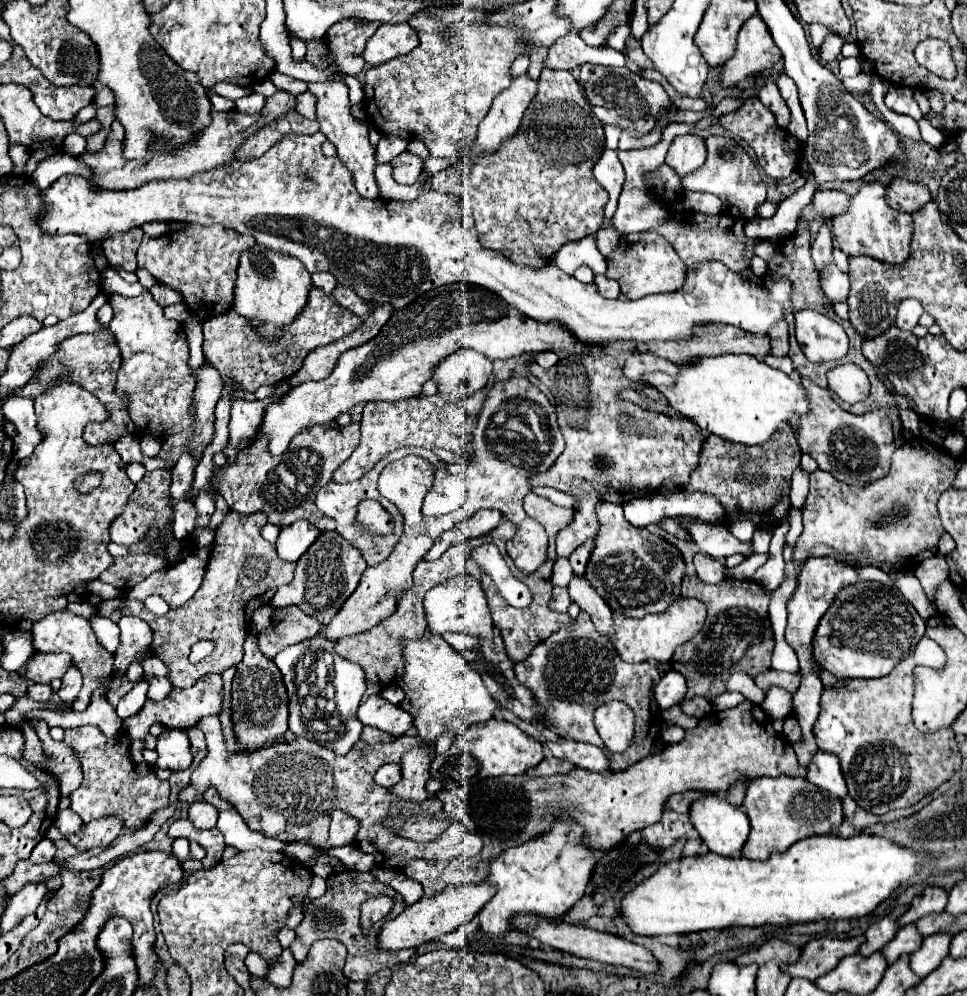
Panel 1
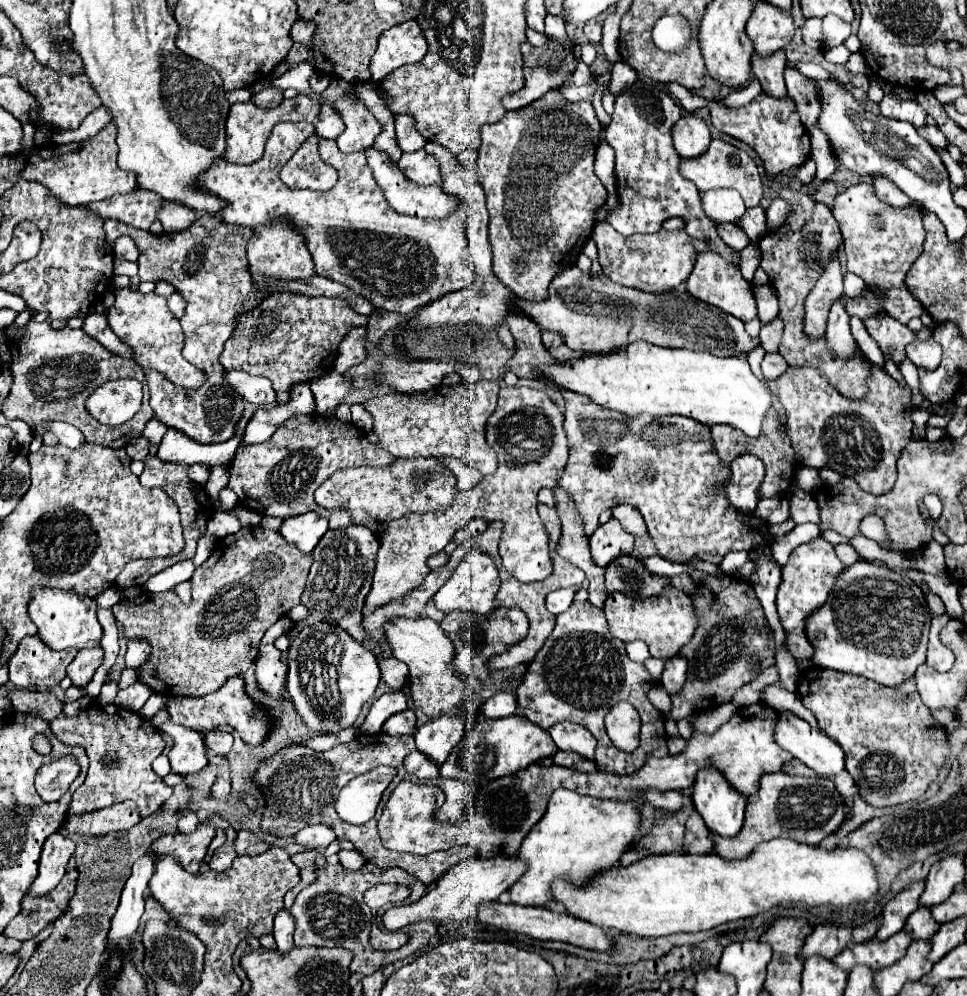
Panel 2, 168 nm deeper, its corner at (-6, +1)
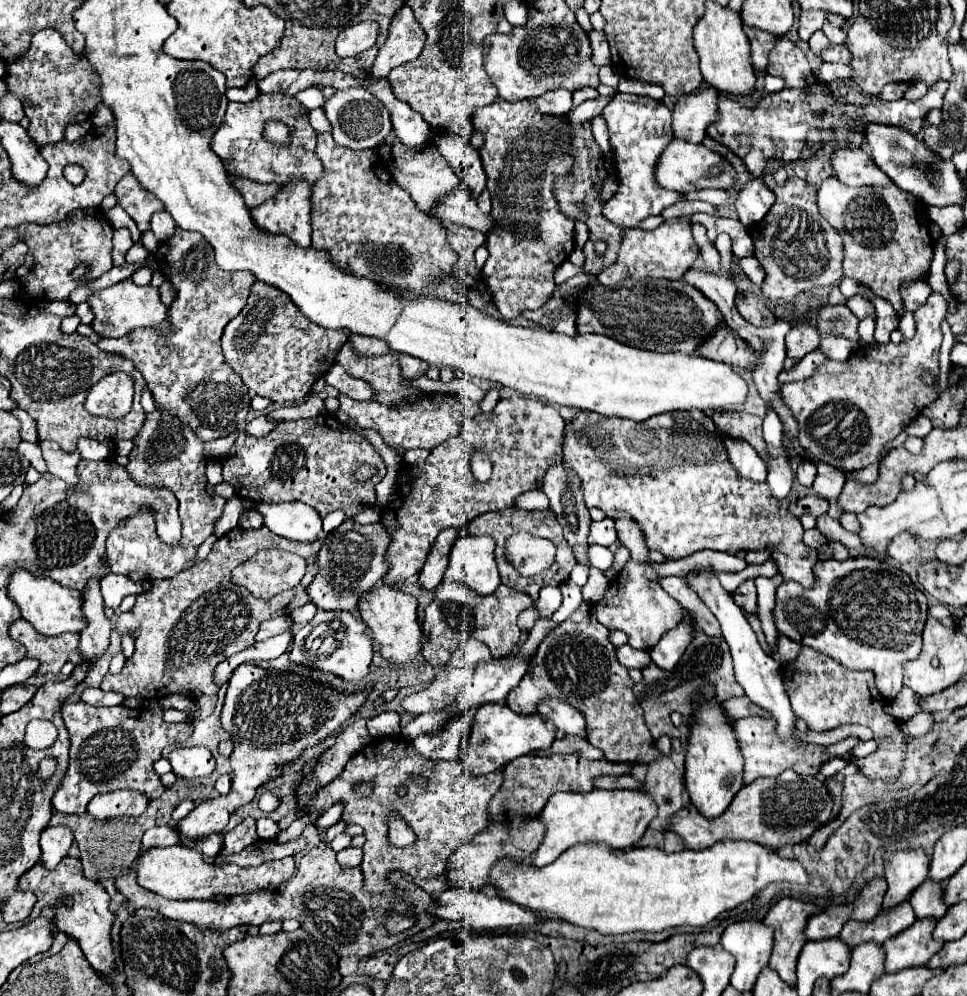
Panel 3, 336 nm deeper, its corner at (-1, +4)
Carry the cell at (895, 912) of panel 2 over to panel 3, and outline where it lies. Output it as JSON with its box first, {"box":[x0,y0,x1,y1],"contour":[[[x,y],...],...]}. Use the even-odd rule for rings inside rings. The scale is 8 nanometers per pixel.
{"box":[883,848,929,908],"contour":[[[923,848],[911,850],[895,850],[883,854],[885,862],[885,880],[887,894],[883,908],[893,908],[899,902],[907,900],[909,894],[927,878],[929,872],[929,856]]]}

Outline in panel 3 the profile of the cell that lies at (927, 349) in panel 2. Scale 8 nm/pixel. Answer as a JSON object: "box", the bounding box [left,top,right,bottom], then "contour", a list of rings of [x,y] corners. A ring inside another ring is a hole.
{"box":[781,292,947,470],"contour":[[[933,292],[933,294],[927,298],[927,302],[923,304],[923,308],[919,308],[919,310],[915,312],[917,334],[915,334],[913,340],[903,340],[901,344],[881,344],[881,346],[877,346],[877,348],[875,348],[875,346],[857,346],[855,356],[851,356],[851,360],[845,360],[843,364],[839,364],[839,362],[827,362],[827,364],[821,366],[809,380],[785,384],[785,386],[781,388],[781,392],[783,392],[785,402],[789,404],[789,408],[793,410],[795,418],[797,418],[797,422],[799,422],[799,442],[801,442],[801,446],[807,448],[817,460],[823,460],[823,462],[827,462],[827,464],[831,464],[831,466],[835,466],[835,468],[841,468],[841,470],[861,470],[861,468],[877,462],[879,456],[881,456],[881,450],[885,448],[885,444],[891,442],[895,436],[899,436],[899,434],[905,430],[905,426],[907,426],[925,406],[933,404],[933,402],[939,398],[939,384],[937,384],[937,380],[939,380],[939,346],[941,346],[941,340],[943,340],[941,322],[945,320],[945,316],[947,316],[947,302],[945,302],[945,298],[943,298],[941,294],[935,294],[935,292]],[[923,372],[935,372],[933,384],[925,384],[925,382],[923,382]]]}

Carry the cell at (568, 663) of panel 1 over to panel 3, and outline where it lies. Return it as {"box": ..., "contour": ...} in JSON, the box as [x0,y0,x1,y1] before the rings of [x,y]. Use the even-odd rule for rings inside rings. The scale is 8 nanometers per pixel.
{"box":[505,602,659,762],"contour":[[[583,602],[565,622],[559,624],[559,628],[551,630],[545,636],[537,654],[531,660],[527,674],[521,678],[519,686],[509,692],[505,702],[511,710],[515,710],[519,714],[533,714],[533,712],[537,712],[537,704],[543,698],[559,698],[567,704],[573,704],[575,708],[579,708],[585,714],[587,740],[595,748],[603,750],[603,754],[609,762],[651,762],[651,760],[659,758],[659,750],[645,726],[643,710],[637,704],[631,688],[633,688],[633,680],[629,678],[627,668],[617,662],[615,648],[609,642],[609,630],[603,628],[603,624],[599,624],[597,618],[593,616],[593,604]]]}

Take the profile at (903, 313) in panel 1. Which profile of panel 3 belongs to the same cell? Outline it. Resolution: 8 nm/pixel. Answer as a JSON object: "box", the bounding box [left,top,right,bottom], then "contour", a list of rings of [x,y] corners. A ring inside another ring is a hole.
{"box":[817,178,931,310],"contour":[[[827,178],[817,190],[817,206],[823,218],[837,228],[845,244],[843,270],[845,276],[861,280],[879,298],[893,304],[895,310],[903,310],[899,298],[899,284],[903,280],[913,280],[925,276],[931,266],[931,234],[929,220],[923,206],[915,196],[905,194],[891,182],[887,188],[861,186],[851,188],[837,178]]]}

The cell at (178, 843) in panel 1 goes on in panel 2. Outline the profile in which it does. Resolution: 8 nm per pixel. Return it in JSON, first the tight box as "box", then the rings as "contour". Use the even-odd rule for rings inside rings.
{"box":[178,813,200,833],"contour":[[[188,813],[188,815],[182,815],[180,821],[178,821],[178,831],[180,833],[192,833],[196,829],[196,825],[200,825],[200,821],[196,819],[196,813]]]}

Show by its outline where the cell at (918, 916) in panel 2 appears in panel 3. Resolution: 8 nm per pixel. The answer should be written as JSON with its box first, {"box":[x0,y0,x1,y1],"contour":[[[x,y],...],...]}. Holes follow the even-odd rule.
{"box":[909,878,947,920],"contour":[[[927,878],[923,884],[919,884],[919,888],[915,888],[909,902],[911,902],[917,918],[933,916],[935,920],[939,920],[947,912],[947,904],[943,904],[943,886],[941,886],[941,882],[935,884],[935,880],[931,880],[931,878]]]}

